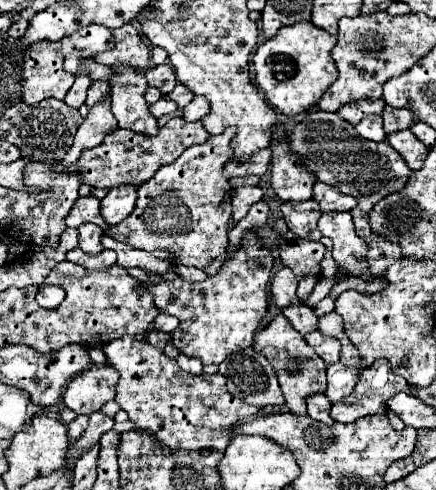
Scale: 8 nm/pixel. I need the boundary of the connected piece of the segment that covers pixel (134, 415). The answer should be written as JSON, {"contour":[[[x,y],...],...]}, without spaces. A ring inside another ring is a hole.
{"contour":[[[122,336],[118,340],[112,340],[110,344],[104,346],[104,354],[108,358],[108,364],[120,372],[114,400],[120,404],[122,410],[128,412],[130,420],[136,424],[138,430],[146,428],[150,434],[154,434],[158,440],[162,440],[162,444],[168,448],[174,448],[174,450],[176,448],[182,448],[182,450],[212,448],[212,450],[224,452],[232,438],[230,428],[254,418],[260,412],[258,406],[244,404],[236,396],[230,396],[224,376],[220,376],[220,374],[212,374],[212,376],[210,374],[200,374],[200,376],[186,374],[182,368],[176,366],[176,360],[168,358],[162,350],[154,348],[148,342],[134,340],[134,336]],[[158,364],[166,364],[166,368],[164,370],[160,368],[160,372],[158,372]]]}

